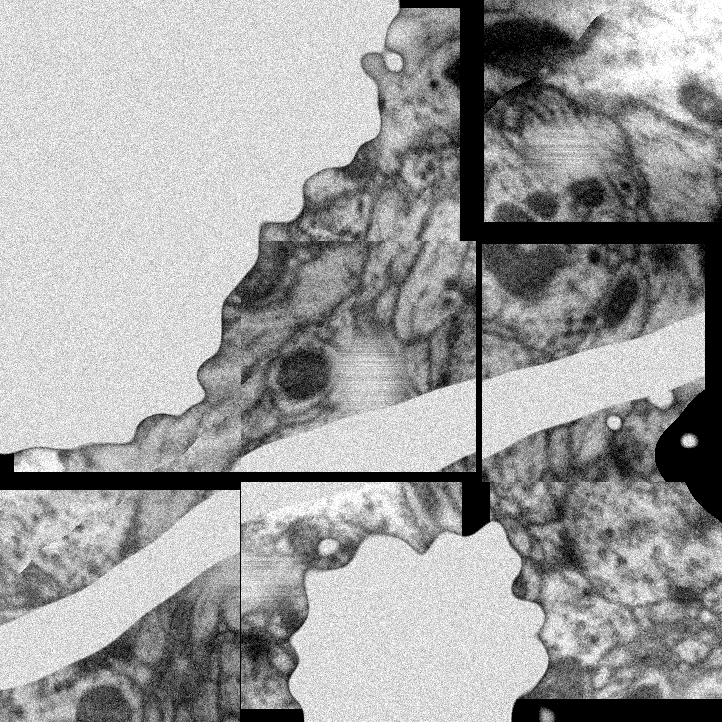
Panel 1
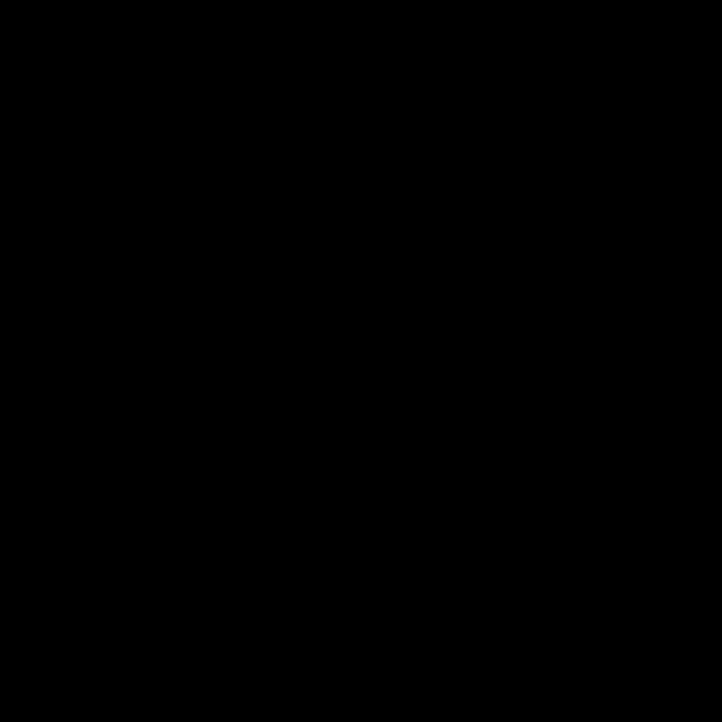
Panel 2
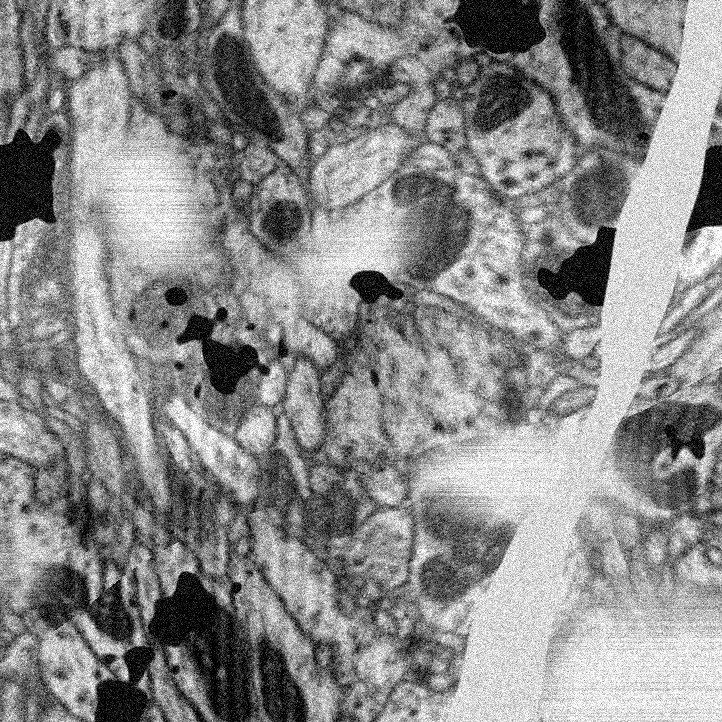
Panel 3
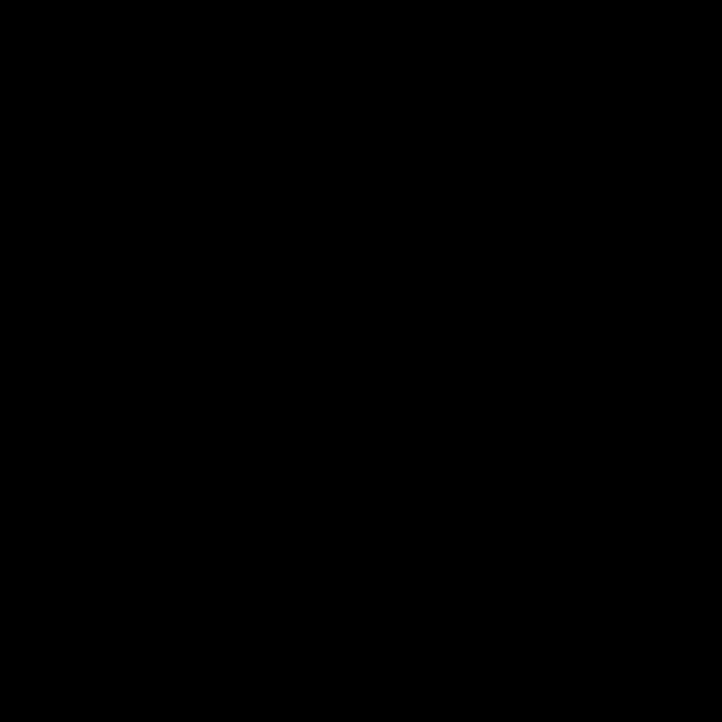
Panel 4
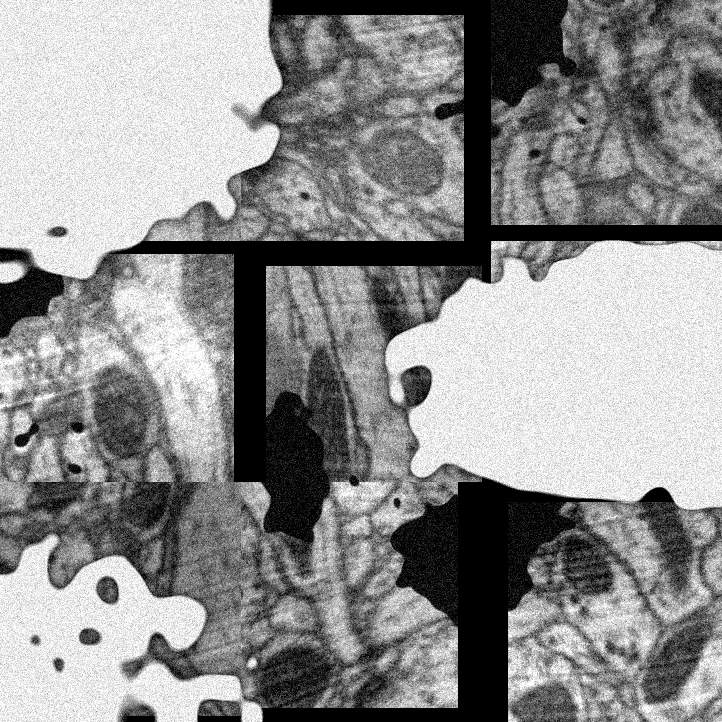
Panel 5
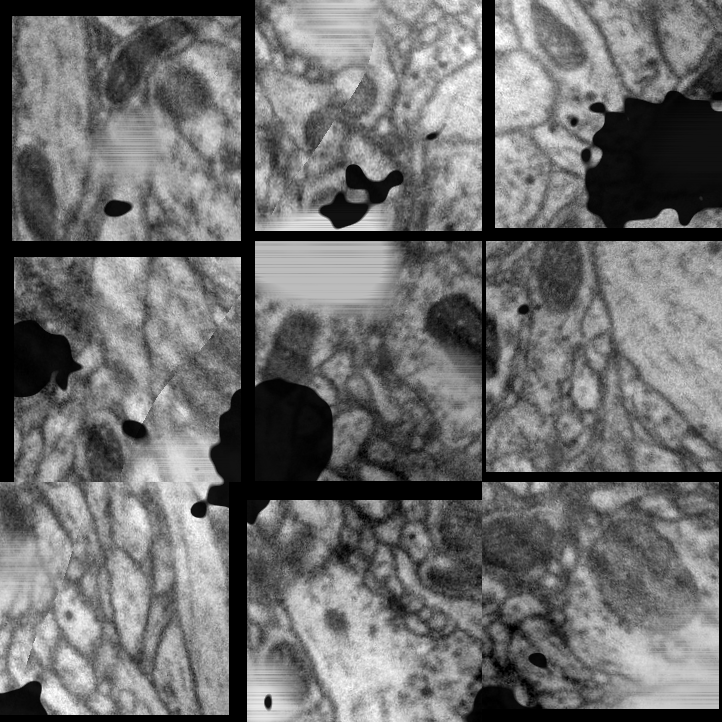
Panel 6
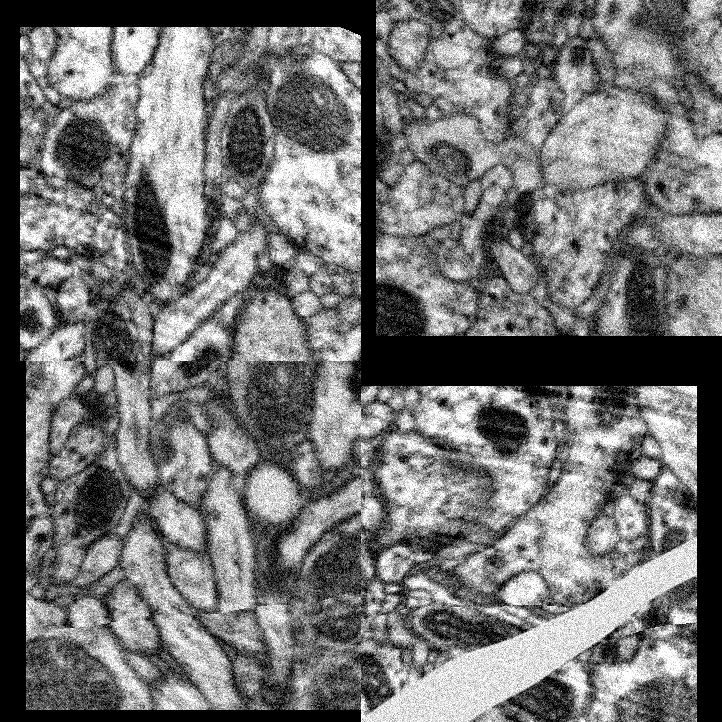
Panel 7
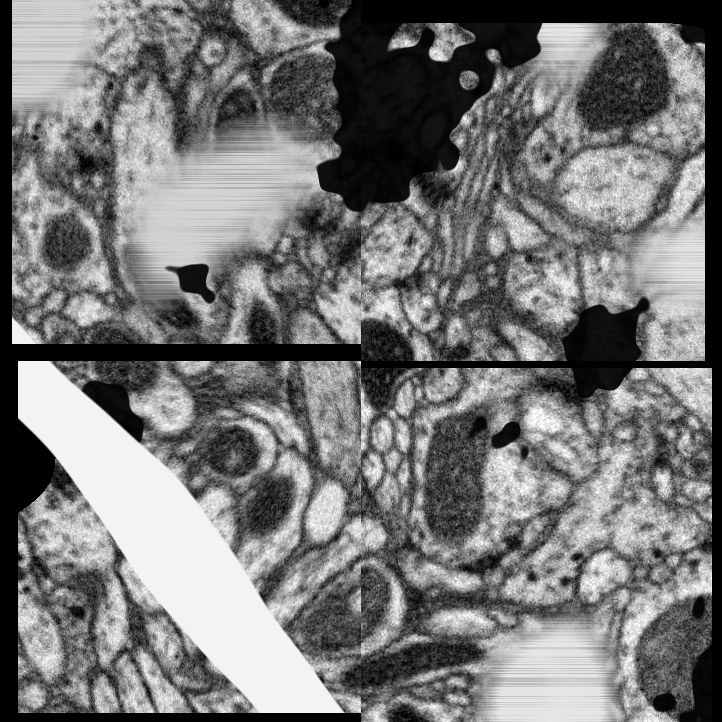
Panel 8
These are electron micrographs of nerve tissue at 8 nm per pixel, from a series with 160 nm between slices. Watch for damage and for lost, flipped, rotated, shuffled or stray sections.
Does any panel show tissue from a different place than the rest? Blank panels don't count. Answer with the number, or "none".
none

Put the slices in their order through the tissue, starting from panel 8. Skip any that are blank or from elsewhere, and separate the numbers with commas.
8, 7, 6, 5, 3, 1

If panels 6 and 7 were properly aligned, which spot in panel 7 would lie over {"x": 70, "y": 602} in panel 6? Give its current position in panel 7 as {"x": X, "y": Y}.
{"x": 113, "y": 591}

